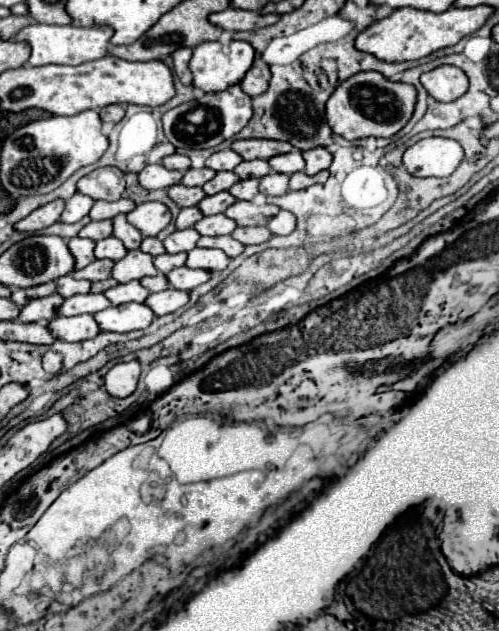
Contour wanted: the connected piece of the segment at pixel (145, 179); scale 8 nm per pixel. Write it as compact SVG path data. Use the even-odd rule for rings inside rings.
M150 164L138 174L138 182L146 190L156 190L156 188L170 188L174 184L180 184L182 172L180 170L168 170L162 164Z

